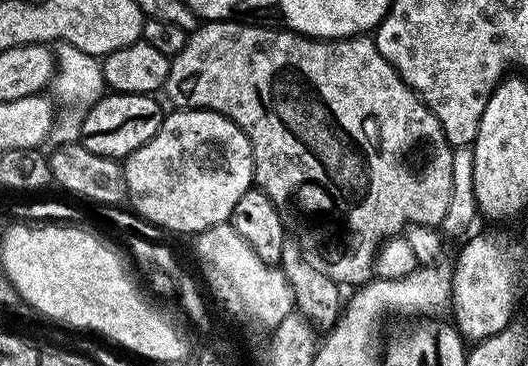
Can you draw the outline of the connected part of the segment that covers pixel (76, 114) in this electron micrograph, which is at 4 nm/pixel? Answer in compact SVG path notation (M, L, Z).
M60 43L56 45L55 57L56 66L49 85L49 96L56 109L56 116L51 132L46 138L46 143L50 147L78 143L82 123L85 122L85 114L107 90L102 63L98 57L87 55L83 51L73 49L68 44Z

